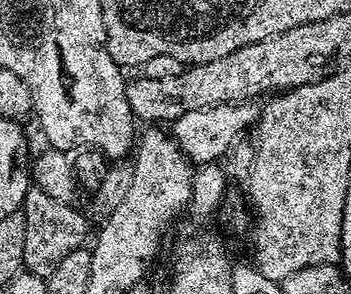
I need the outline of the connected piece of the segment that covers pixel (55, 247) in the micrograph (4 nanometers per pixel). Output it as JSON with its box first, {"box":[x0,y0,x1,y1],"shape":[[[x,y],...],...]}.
{"box":[21,189,88,277],"shape":[[[31,189],[23,198],[21,210],[25,217],[23,266],[30,274],[44,277],[51,275],[53,269],[57,269],[57,265],[61,265],[63,258],[69,257],[69,253],[73,253],[78,247],[82,247],[88,242],[88,216],[86,214],[83,216],[71,203],[57,201],[57,197],[49,197],[49,193]]]}

